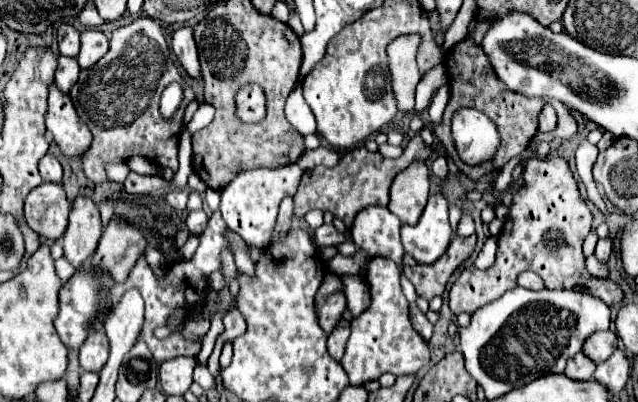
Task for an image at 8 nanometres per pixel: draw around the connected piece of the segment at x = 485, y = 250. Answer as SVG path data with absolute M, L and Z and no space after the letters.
M488 237L486 243L484 243L484 247L480 249L480 253L478 253L474 265L480 267L480 269L486 269L486 267L494 265L494 259L496 259L496 247L498 247L498 245L496 245L496 237Z

